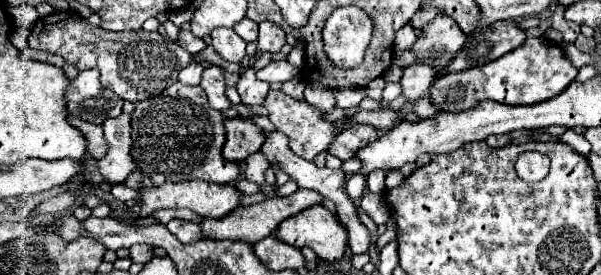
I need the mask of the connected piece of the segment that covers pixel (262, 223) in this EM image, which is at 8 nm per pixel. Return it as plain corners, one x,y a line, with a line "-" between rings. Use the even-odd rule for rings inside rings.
299,189
297,193
293,193
293,195
289,195
289,197
269,197
269,199
265,199
263,203
257,203
257,205
237,207
235,211
229,213
229,217
205,219
205,221
201,223
201,227
205,229
207,239
233,239
233,241
257,243
257,241
261,241
263,237
271,235
283,219
287,219
287,217
291,217
291,215
297,215
297,213
301,213
303,209
307,209
307,207
311,207
311,205
317,205
317,203
323,203
321,193
309,191
309,189

